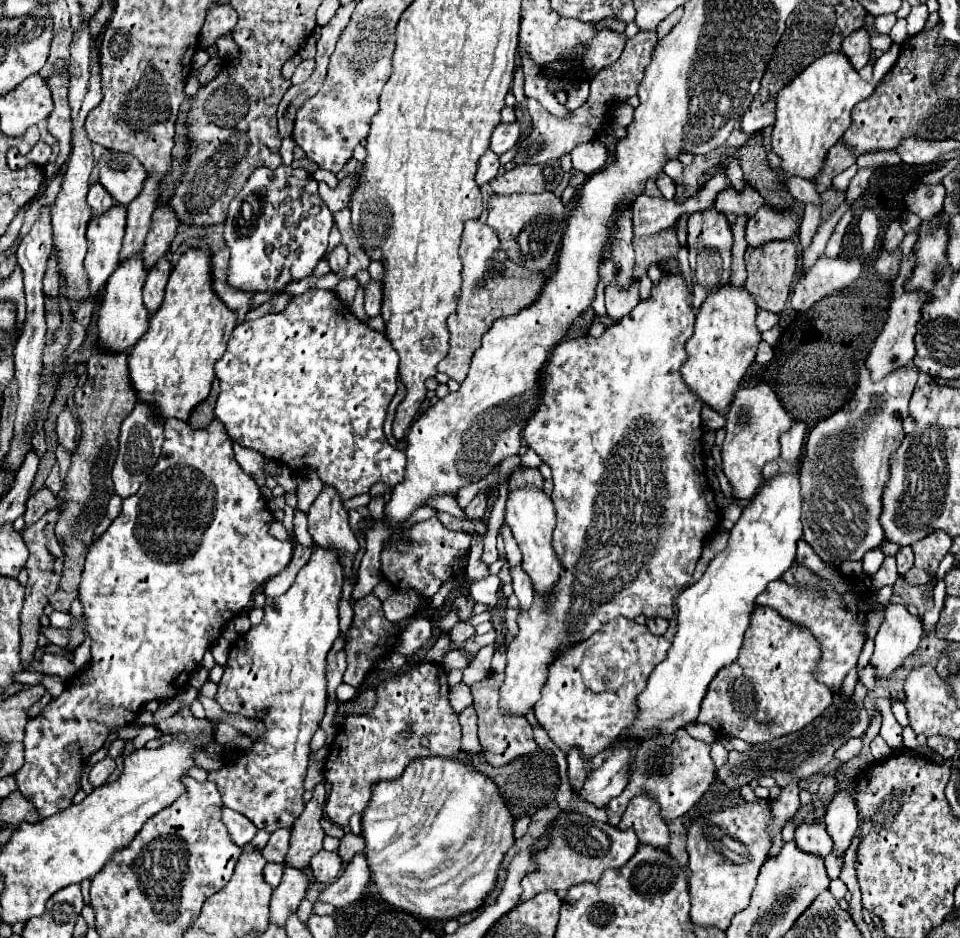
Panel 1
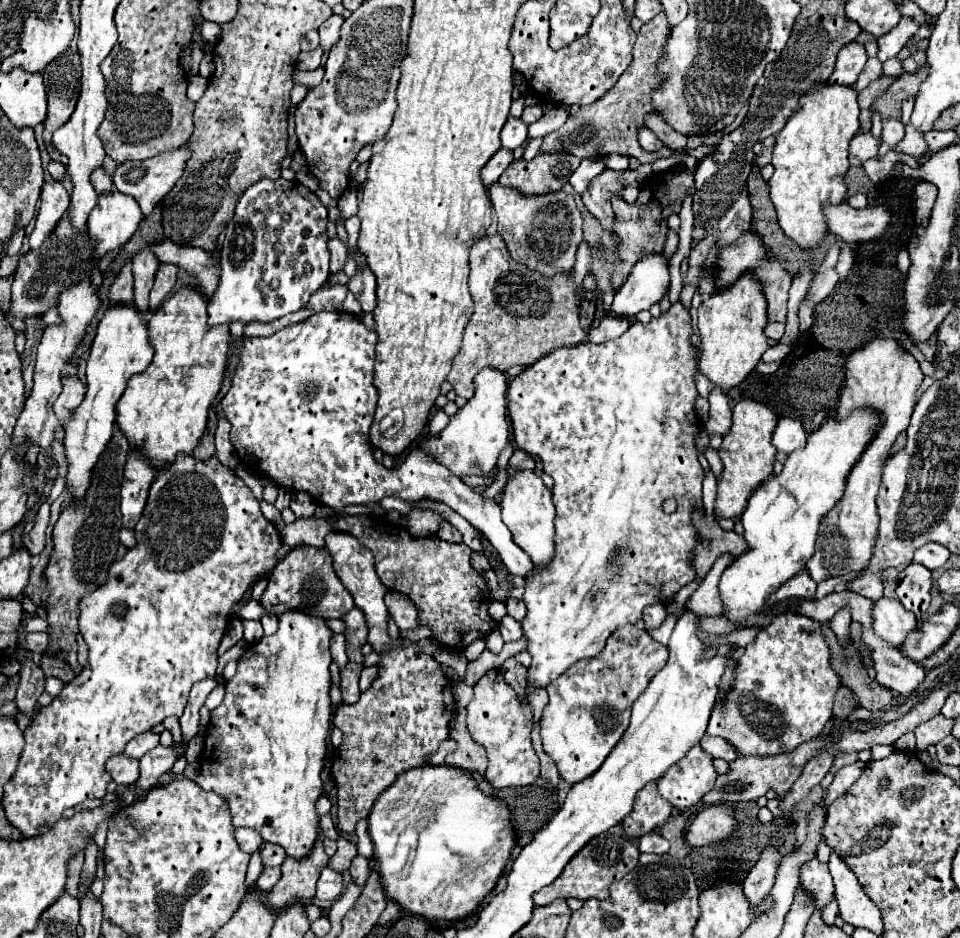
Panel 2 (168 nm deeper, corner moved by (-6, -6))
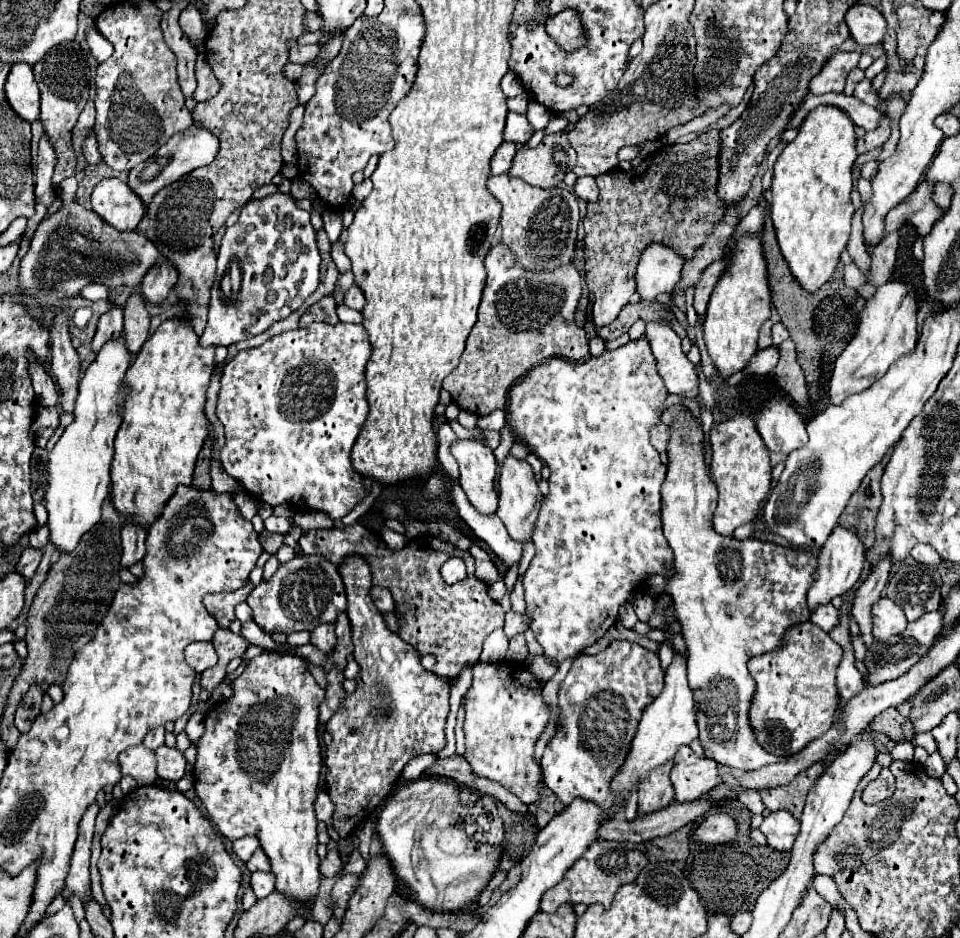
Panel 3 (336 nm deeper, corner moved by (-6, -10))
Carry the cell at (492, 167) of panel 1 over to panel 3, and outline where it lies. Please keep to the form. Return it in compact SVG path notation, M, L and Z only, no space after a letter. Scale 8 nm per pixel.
M504 141L504 143L496 149L496 153L494 153L494 157L492 157L492 175L508 173L510 165L512 165L514 153L516 153L516 145Z

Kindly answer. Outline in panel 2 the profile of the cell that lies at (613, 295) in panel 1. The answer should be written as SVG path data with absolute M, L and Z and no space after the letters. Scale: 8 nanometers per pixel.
M646 255L632 267L622 289L614 293L612 313L630 319L642 309L650 309L654 303L658 303L668 285L668 261L662 255Z

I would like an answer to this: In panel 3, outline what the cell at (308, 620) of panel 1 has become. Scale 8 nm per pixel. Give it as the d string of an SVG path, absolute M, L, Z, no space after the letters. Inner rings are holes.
M280 653L258 655L248 663L242 675L236 677L234 697L216 703L206 713L204 735L194 743L198 747L194 763L196 795L208 809L208 815L222 837L228 841L236 841L244 835L258 837L270 859L272 873L276 875L276 891L304 905L314 905L320 887L320 859L316 855L318 821L314 813L314 799L322 769L322 749L318 739L318 705L322 703L322 697L324 689L314 681L300 657ZM278 737L292 739L284 751L278 749Z

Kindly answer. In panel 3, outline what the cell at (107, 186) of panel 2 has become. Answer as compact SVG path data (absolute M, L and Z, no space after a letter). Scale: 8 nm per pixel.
M90 129L88 137L84 139L82 151L84 151L84 157L86 157L86 161L88 161L88 163L100 163L100 153L98 153L98 143L96 143L94 129Z

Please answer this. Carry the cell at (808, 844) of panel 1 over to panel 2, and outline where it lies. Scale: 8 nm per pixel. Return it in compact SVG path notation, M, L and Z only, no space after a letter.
M816 855L802 865L800 881L804 883L806 891L814 895L816 909L822 909L834 895L834 885L832 885L832 877L828 871L828 863L818 861Z

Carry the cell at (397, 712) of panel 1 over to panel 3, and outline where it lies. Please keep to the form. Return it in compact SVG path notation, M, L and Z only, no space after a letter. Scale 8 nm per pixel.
M350 557L338 569L348 595L346 613L352 625L354 659L360 665L360 673L356 677L356 691L342 699L326 725L332 743L326 747L324 769L328 795L334 803L332 827L340 837L346 837L392 791L412 757L444 749L450 683L428 673L420 665L420 655L386 627L382 613L368 595L372 583L366 561L362 557Z

